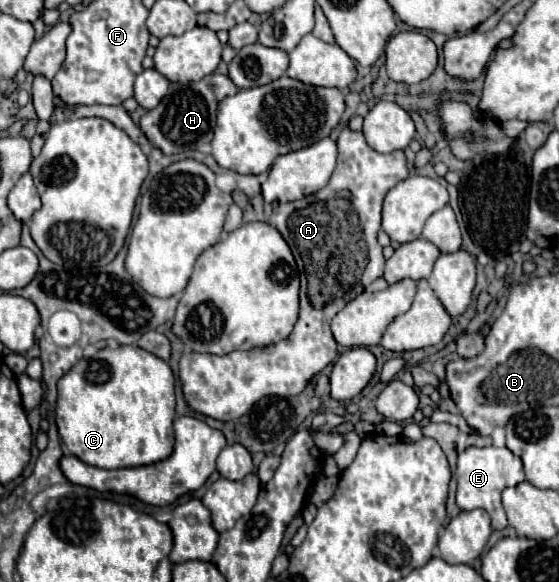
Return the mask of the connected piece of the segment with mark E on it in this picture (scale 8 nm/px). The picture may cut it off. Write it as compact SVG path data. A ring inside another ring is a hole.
M466 448L462 454L458 454L458 466L456 466L456 504L460 510L474 510L484 508L492 518L492 530L506 528L506 514L500 502L500 494L508 486L516 486L524 482L524 468L522 460L514 456L508 448Z

